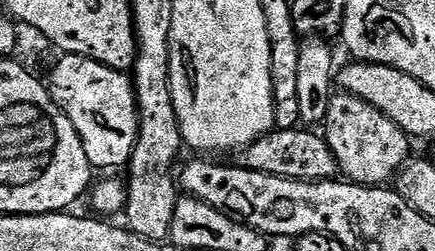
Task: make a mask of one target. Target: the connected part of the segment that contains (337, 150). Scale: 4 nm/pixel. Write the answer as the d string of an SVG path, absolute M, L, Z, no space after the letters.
M339 91L328 105L324 135L338 163L338 171L347 181L367 186L386 186L411 159L411 137L392 118L380 114L376 106L368 106L360 98Z

